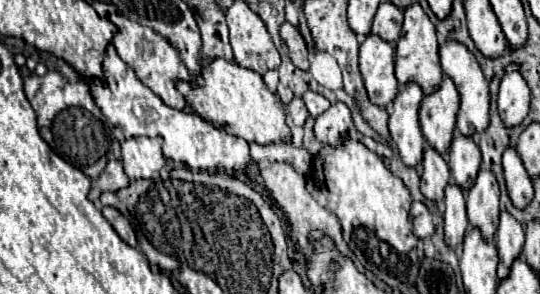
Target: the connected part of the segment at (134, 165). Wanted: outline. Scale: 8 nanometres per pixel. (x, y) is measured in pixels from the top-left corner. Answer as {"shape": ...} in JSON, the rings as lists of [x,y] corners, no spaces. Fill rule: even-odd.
{"shape":[[[130,138],[122,144],[124,172],[130,180],[154,178],[166,166],[160,138]]]}

